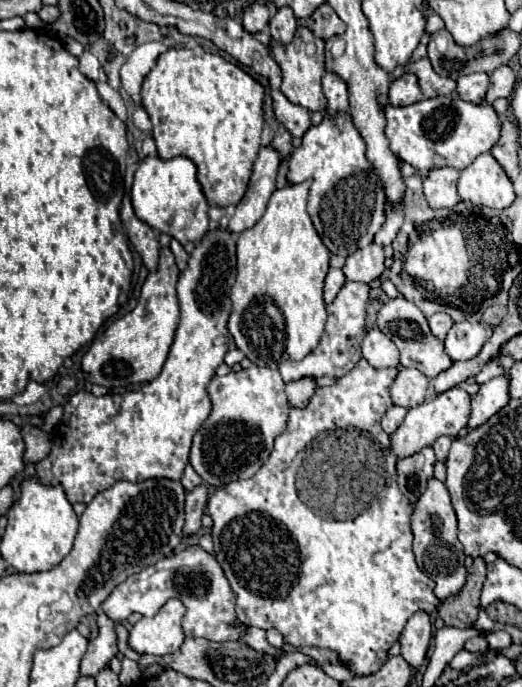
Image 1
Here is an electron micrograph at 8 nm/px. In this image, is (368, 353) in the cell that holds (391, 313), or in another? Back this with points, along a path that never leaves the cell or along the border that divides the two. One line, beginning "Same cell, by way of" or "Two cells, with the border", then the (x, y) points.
Two cells, with the border (376, 326), (397, 345), (397, 350), (400, 352), (399, 363)

